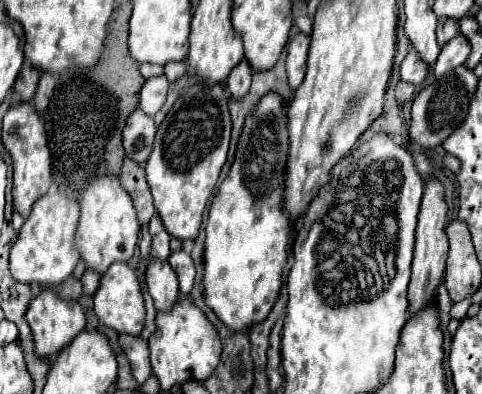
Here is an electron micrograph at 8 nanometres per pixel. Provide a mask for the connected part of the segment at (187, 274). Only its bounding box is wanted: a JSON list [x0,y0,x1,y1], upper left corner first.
[169,250,195,294]

